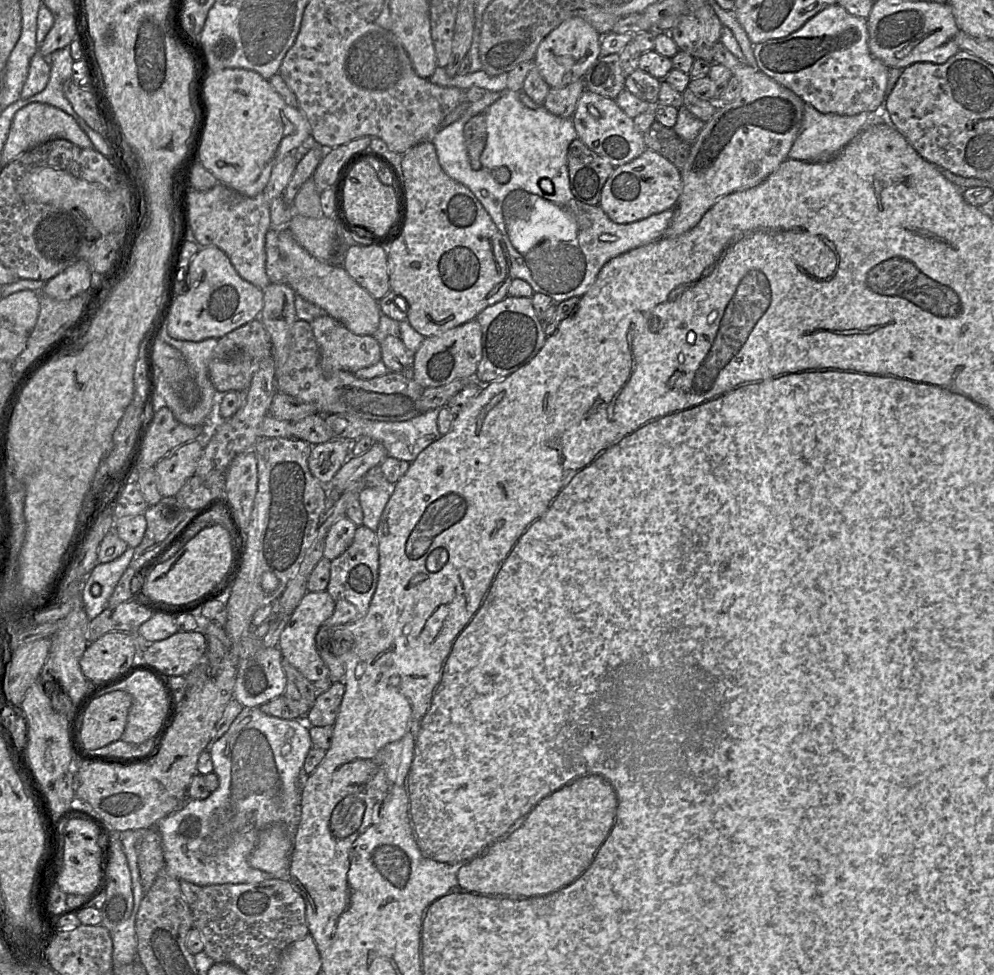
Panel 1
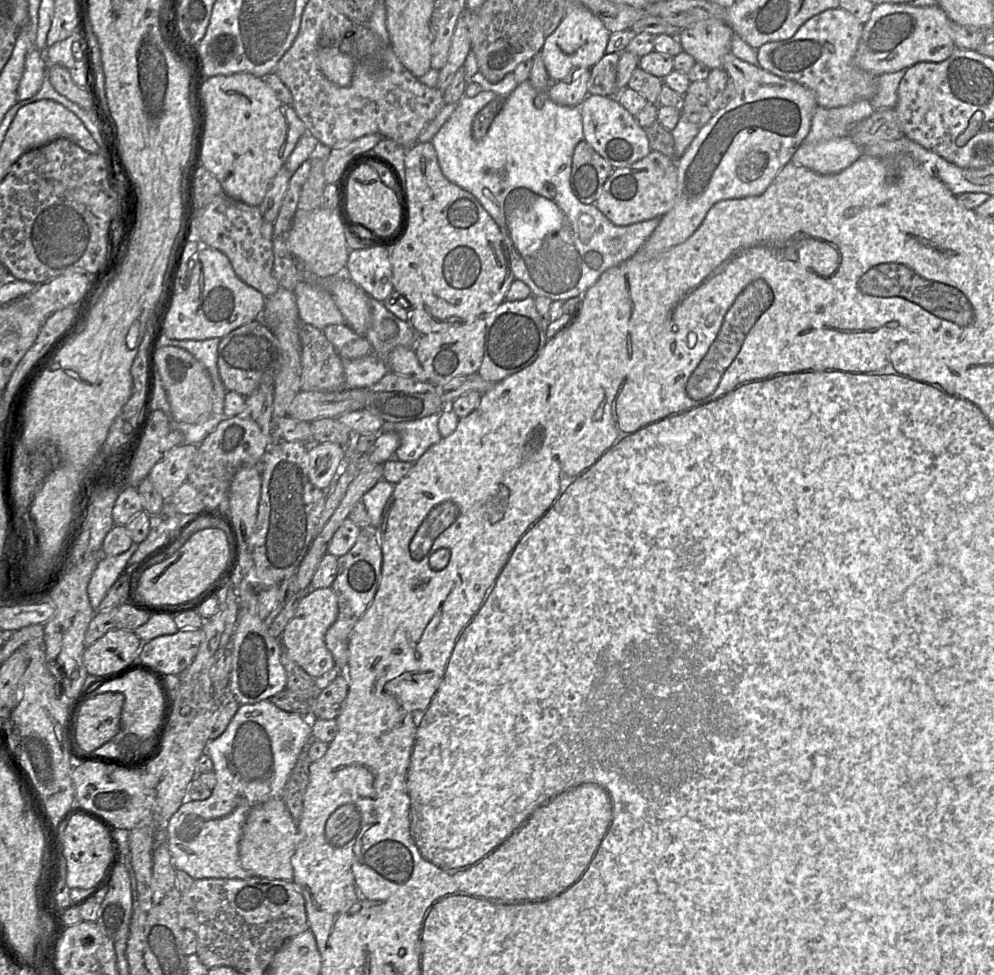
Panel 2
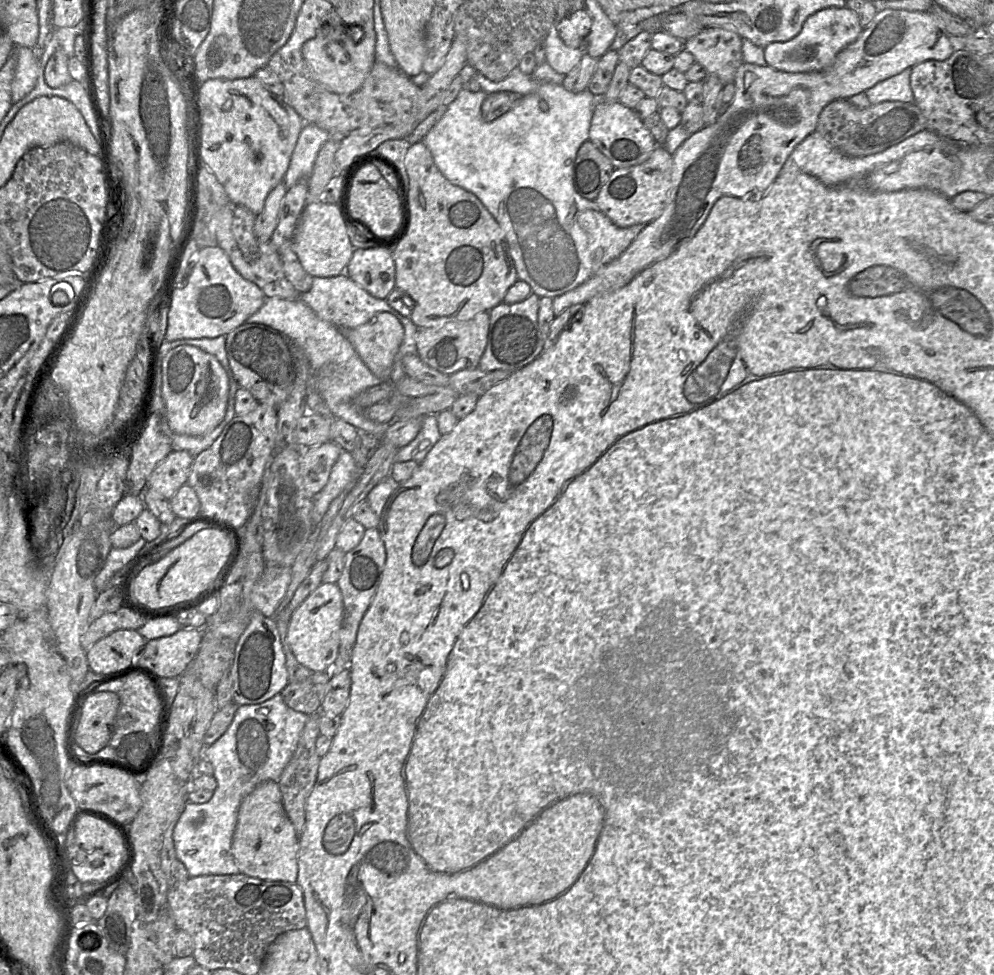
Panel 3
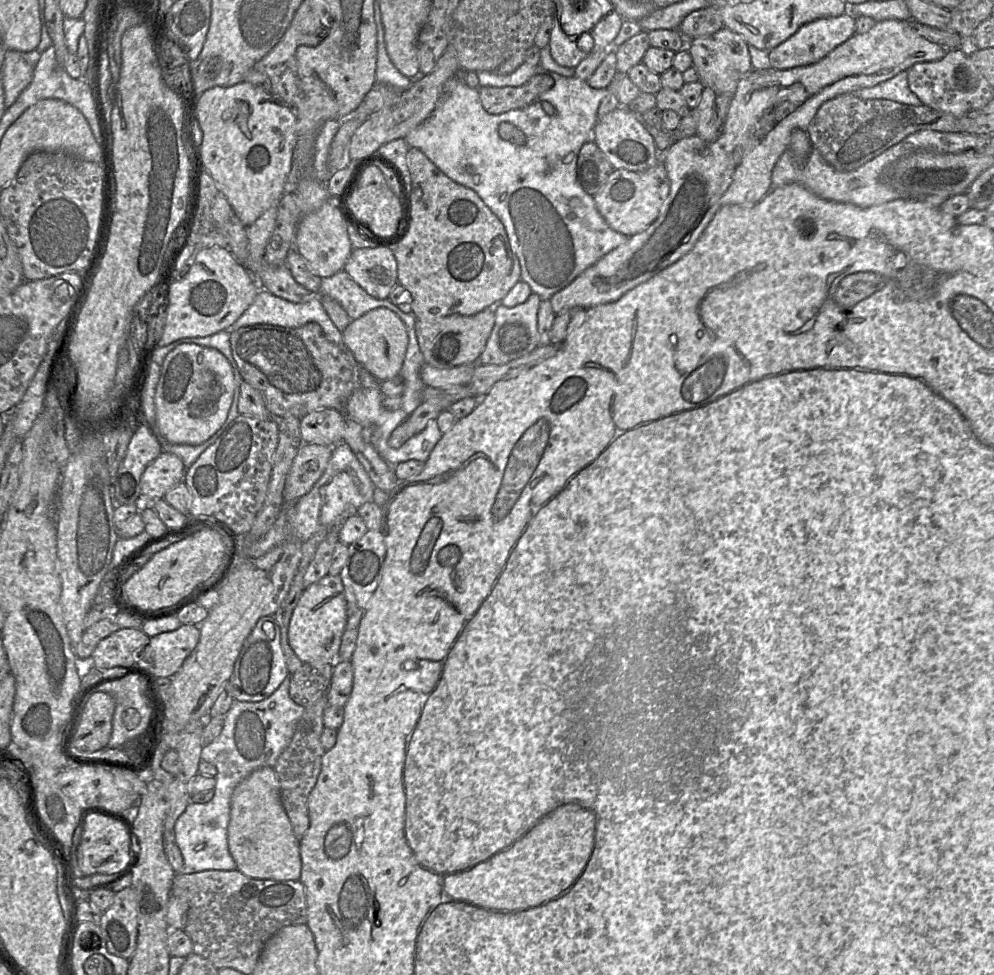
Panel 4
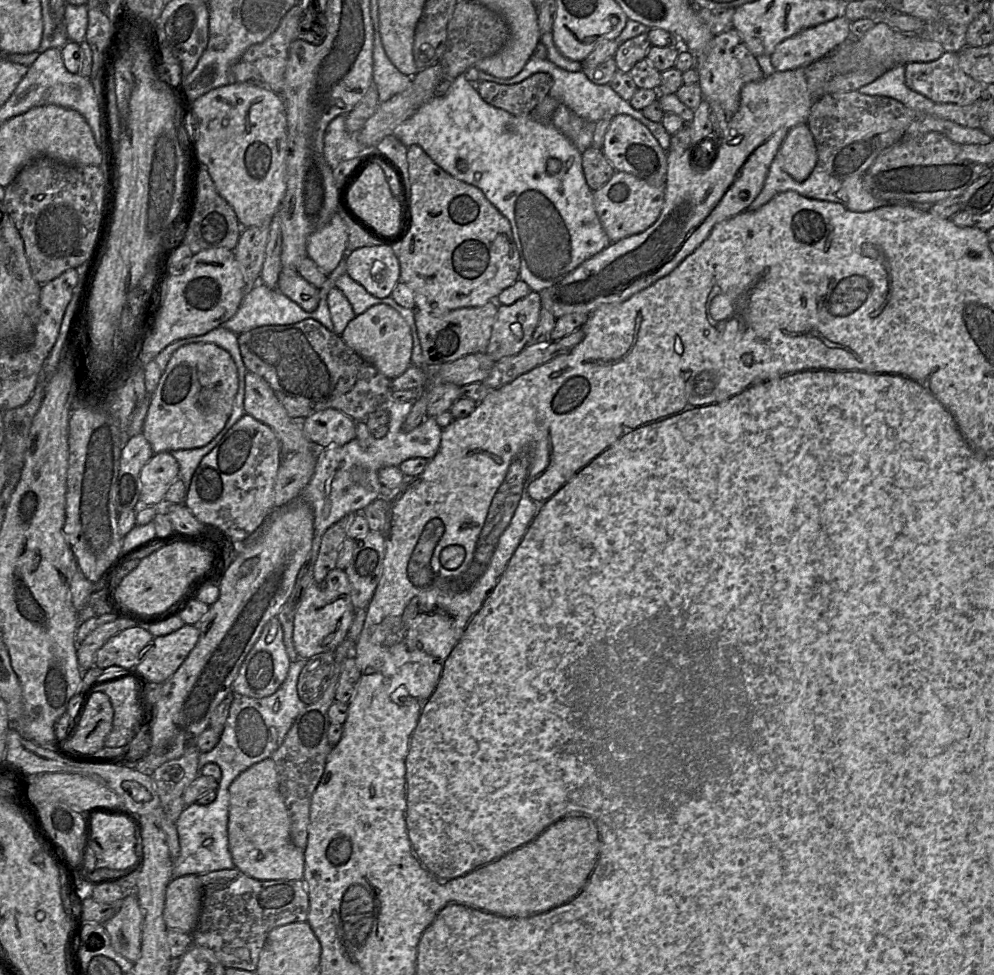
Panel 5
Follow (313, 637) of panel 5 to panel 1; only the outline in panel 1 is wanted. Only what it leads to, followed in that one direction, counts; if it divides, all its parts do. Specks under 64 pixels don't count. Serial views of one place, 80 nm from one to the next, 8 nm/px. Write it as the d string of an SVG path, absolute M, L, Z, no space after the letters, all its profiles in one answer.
M326 590L320 592L308 591L294 609L280 634L277 647L280 649L282 657L311 682L329 678L329 670L317 650L316 634L323 622L331 617L334 608L334 600Z

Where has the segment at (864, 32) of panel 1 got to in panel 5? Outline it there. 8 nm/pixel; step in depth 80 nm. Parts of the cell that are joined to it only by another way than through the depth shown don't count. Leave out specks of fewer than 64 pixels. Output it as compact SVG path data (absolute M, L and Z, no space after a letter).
M844 16L804 29L783 40L770 55L776 71L794 70L824 57L851 36L851 22Z

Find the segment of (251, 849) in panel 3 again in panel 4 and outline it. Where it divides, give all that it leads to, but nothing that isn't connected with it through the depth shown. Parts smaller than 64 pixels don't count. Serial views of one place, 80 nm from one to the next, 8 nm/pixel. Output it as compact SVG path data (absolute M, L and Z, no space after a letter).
M274 767L254 770L234 789L228 824L228 847L237 869L262 880L300 880L300 841L295 837L281 801L280 784Z

